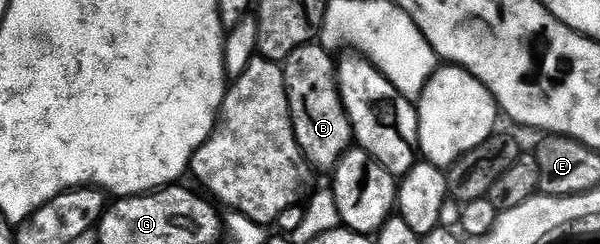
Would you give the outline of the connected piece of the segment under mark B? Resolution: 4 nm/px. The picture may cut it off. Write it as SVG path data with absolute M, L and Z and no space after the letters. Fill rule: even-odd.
M317 42L305 43L300 49L296 49L296 53L286 58L284 70L297 144L300 145L309 165L317 170L331 170L337 166L353 142L350 118L347 117L342 96L338 91L335 56Z

